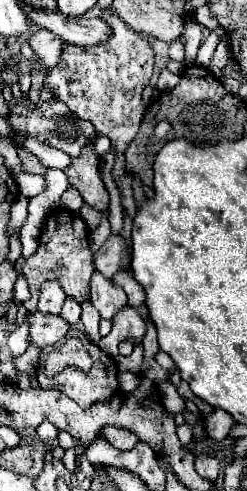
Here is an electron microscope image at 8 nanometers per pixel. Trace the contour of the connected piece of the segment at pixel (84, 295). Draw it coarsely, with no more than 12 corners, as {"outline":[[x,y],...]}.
{"outline":[[52,212],[38,250],[20,258],[36,312],[40,286],[90,300],[88,228],[74,212]]}

